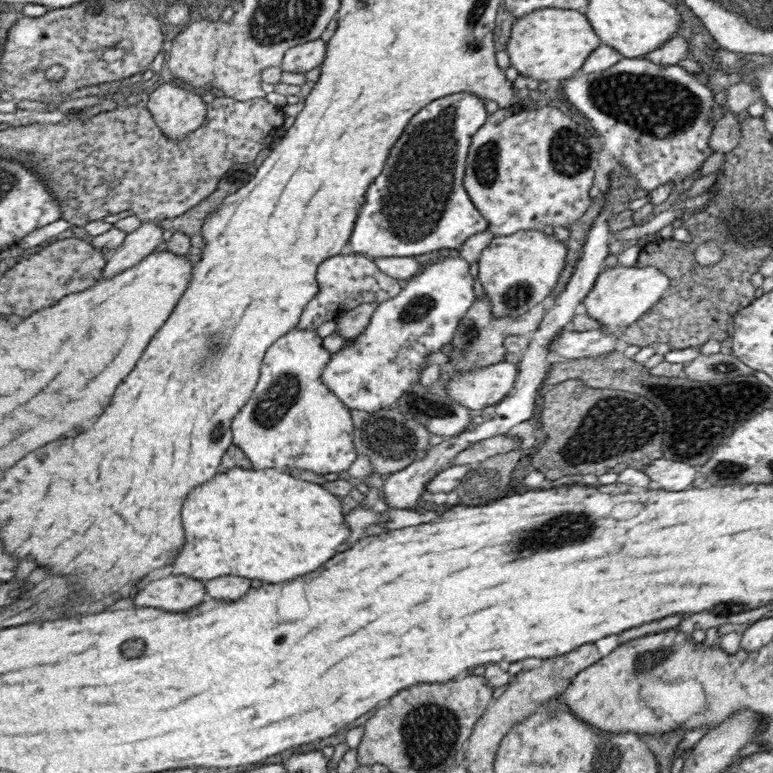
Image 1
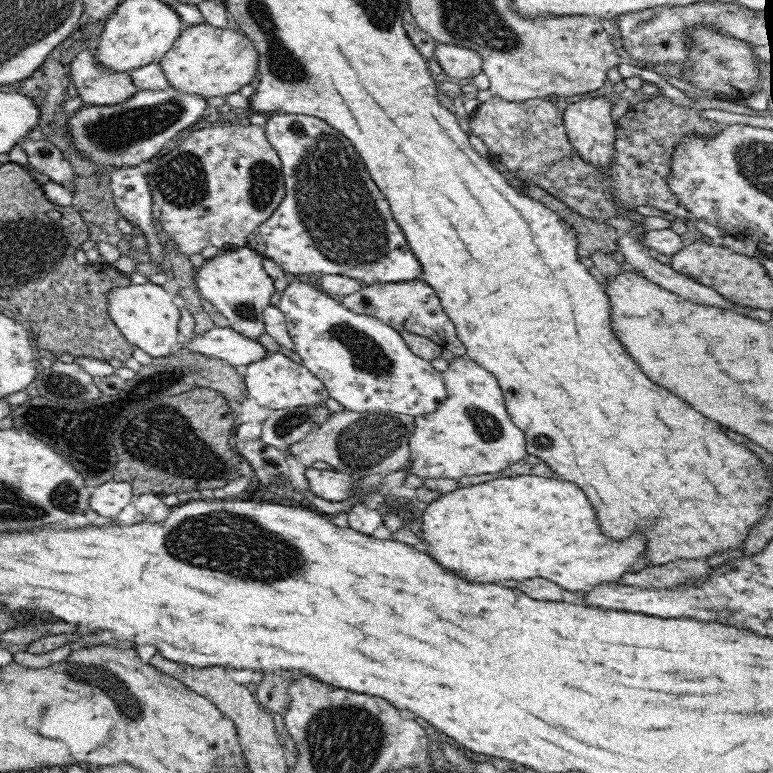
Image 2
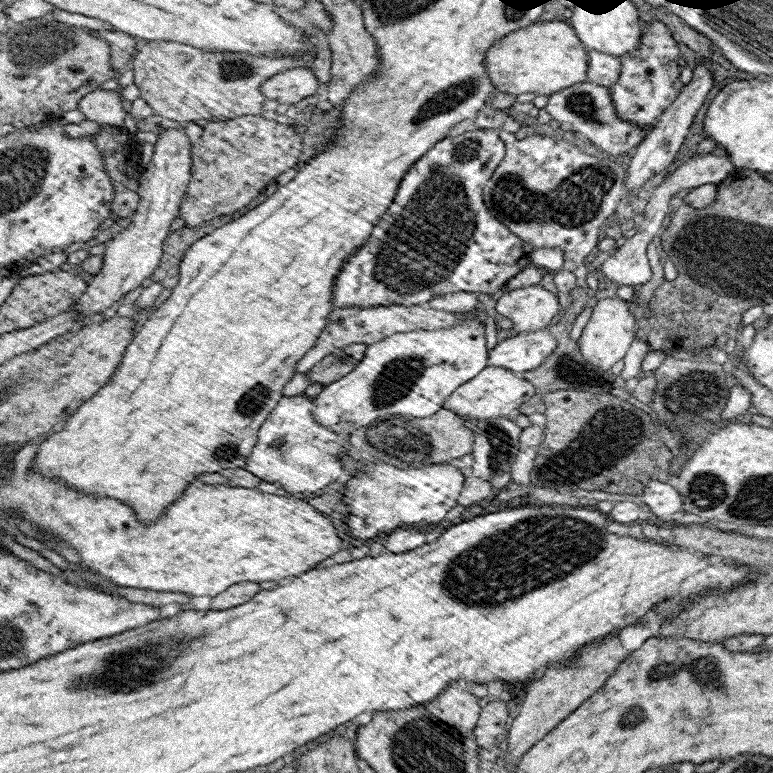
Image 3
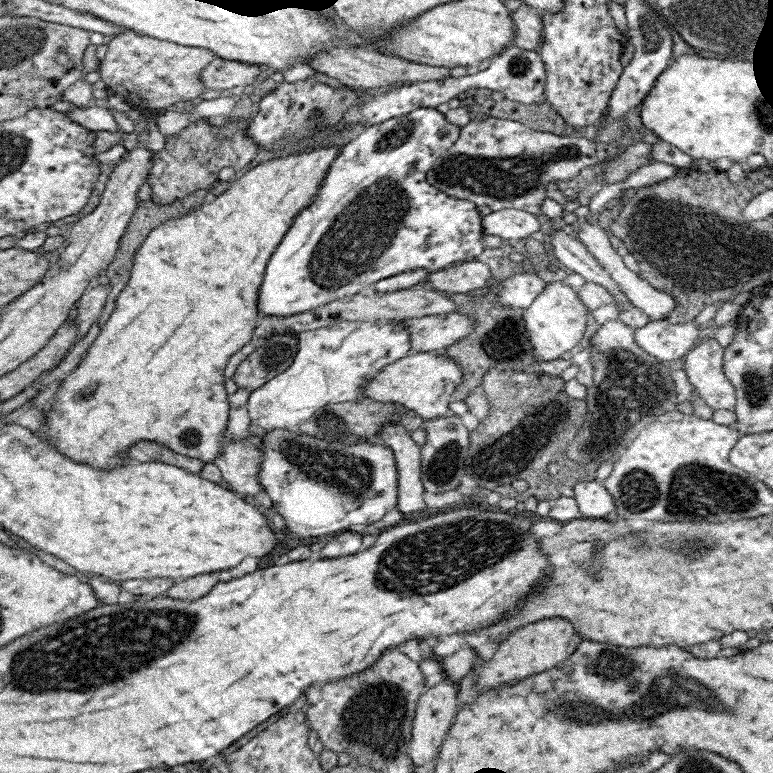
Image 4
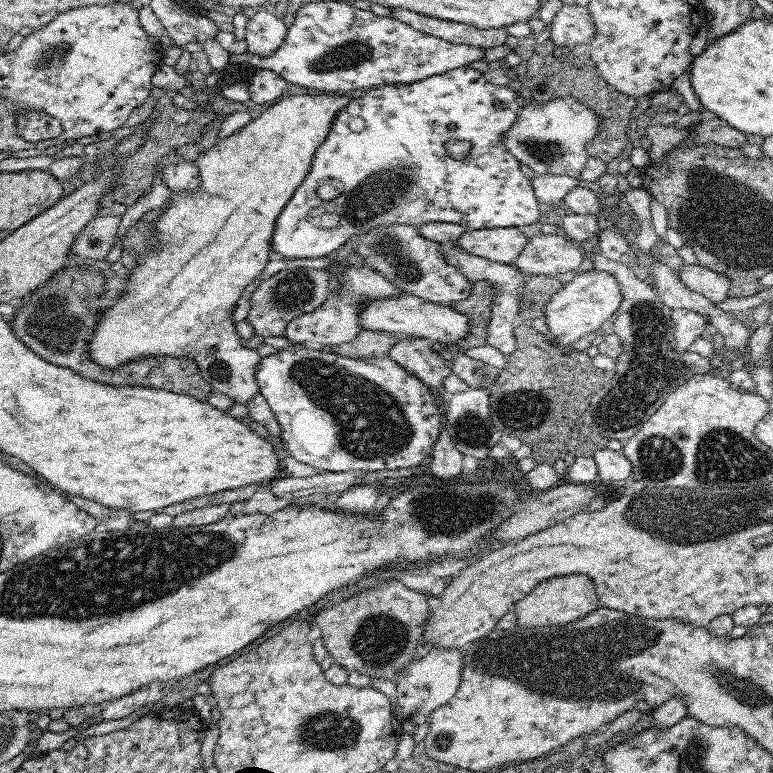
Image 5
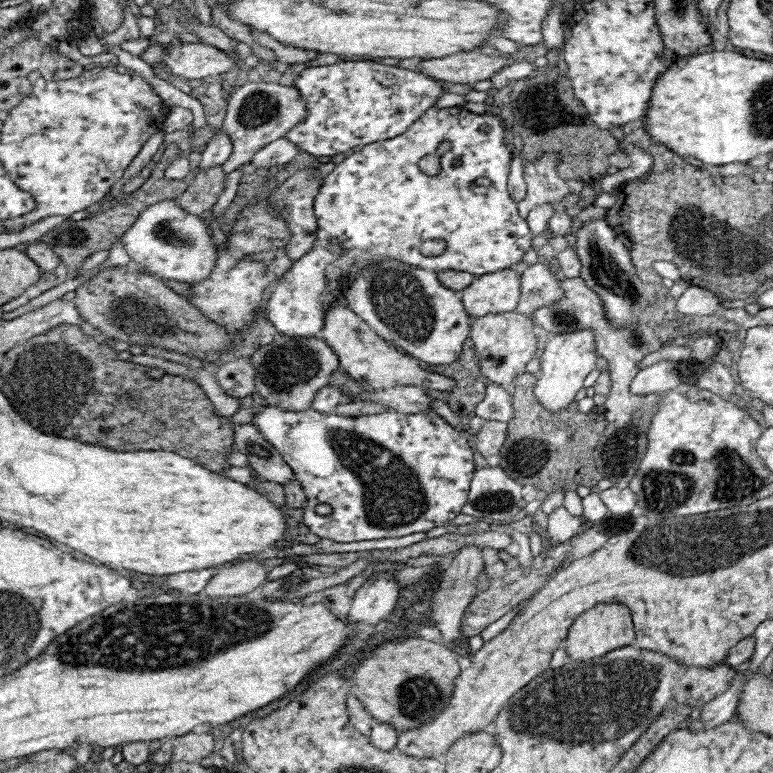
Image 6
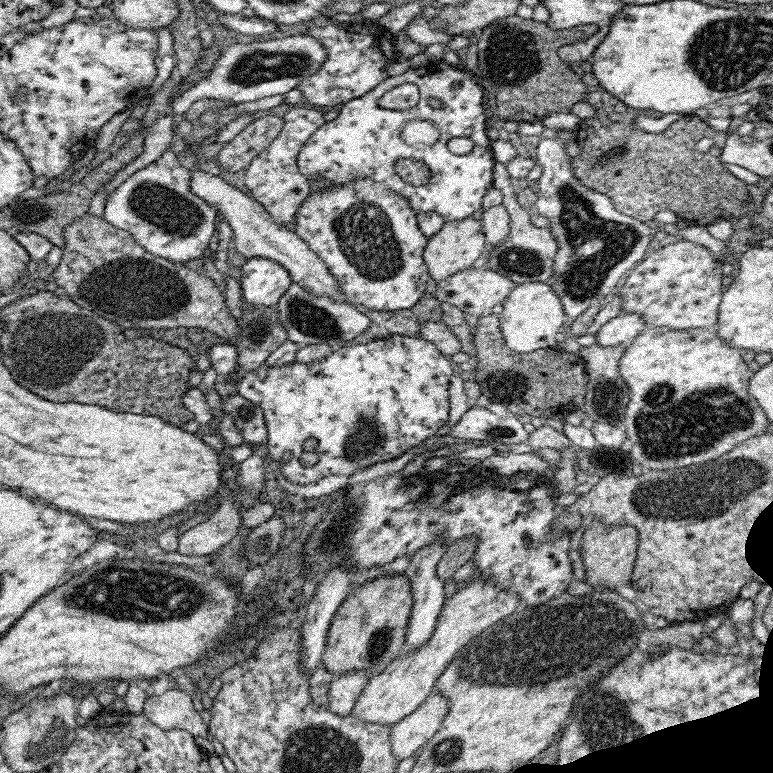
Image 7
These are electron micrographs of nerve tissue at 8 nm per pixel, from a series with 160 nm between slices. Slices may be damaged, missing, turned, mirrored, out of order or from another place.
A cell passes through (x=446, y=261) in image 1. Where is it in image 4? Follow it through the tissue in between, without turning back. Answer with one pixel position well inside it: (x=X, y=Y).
(x=331, y=365)

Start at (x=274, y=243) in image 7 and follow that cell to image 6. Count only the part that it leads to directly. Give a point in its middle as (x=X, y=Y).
(x=361, y=354)

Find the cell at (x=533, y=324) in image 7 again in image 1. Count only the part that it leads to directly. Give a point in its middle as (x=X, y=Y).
(x=621, y=296)

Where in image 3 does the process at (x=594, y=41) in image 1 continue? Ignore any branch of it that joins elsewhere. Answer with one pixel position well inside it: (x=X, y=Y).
(x=546, y=58)

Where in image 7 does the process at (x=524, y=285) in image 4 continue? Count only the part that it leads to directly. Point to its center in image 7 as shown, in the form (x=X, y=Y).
(x=495, y=225)

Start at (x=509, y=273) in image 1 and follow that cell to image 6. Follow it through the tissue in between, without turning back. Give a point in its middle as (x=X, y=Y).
(x=496, y=292)

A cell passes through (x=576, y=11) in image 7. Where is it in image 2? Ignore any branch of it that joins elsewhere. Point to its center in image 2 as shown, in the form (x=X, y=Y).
(x=95, y=83)

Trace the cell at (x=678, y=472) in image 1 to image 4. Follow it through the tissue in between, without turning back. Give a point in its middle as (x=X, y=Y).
(x=594, y=501)

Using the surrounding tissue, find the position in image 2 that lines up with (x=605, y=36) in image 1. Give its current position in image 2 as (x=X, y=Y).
(x=143, y=68)

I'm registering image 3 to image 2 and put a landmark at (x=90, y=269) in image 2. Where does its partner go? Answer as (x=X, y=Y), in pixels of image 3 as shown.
(x=666, y=274)

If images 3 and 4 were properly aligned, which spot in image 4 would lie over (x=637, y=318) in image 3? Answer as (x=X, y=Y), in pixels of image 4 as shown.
(x=593, y=297)

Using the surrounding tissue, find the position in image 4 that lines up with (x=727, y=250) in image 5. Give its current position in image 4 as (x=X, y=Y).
(x=686, y=275)

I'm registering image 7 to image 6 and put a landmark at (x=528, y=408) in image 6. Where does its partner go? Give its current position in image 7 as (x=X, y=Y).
(x=501, y=345)

